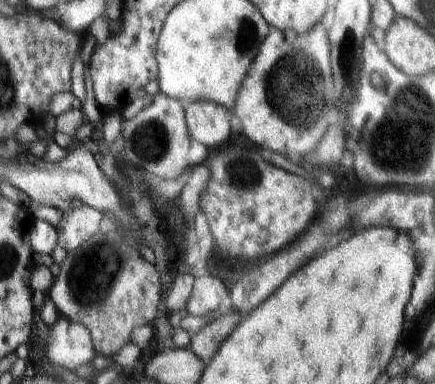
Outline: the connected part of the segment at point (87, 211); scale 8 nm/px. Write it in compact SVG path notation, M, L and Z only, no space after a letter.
M83 204L80 207L67 207L62 213L58 231L58 245L66 251L77 249L83 241L99 233L99 223L103 213L94 207Z

